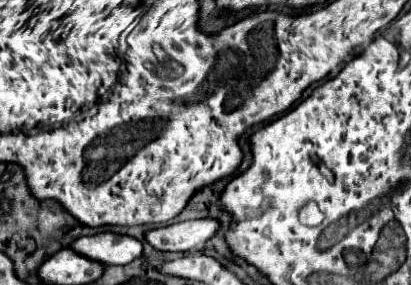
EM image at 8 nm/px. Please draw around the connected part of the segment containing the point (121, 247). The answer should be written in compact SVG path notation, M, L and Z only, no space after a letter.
M102 231L88 237L78 237L70 245L76 253L96 259L104 265L128 265L142 257L142 241L132 235L118 235L112 231Z

